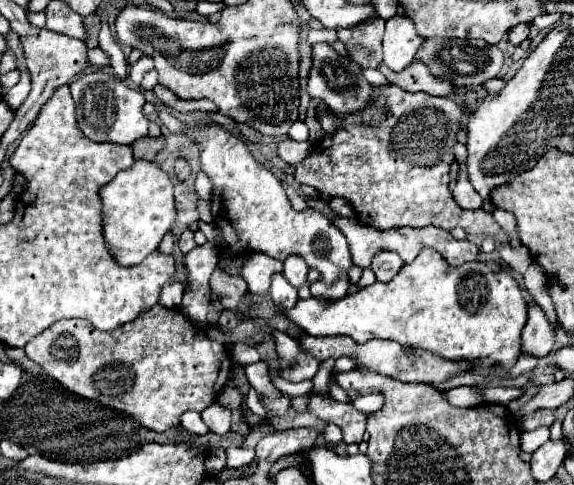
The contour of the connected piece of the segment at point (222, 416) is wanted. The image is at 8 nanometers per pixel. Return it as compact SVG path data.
M212 402L204 412L202 412L204 424L216 432L216 434L226 434L230 430L230 408L222 406L220 402Z

